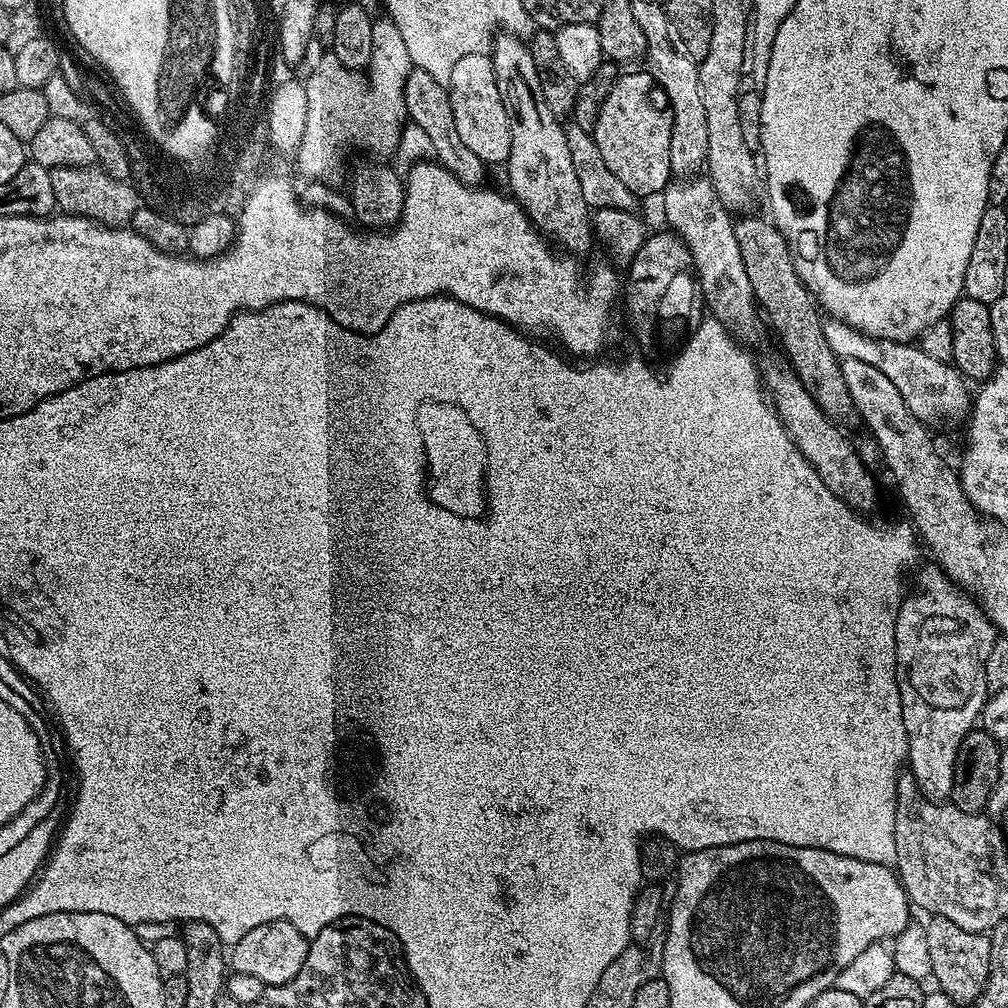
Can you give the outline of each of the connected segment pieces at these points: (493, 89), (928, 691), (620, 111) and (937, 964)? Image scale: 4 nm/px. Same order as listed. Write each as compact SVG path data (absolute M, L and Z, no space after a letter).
M483 51L458 58L458 62L454 62L454 66L450 70L446 87L450 106L454 110L454 130L458 130L464 145L473 154L478 154L478 158L482 158L485 165L503 165L510 154L512 135L510 134L510 118L506 118L506 106L502 106L502 94L498 94L498 82L494 74L491 55L487 51Z
M939 566L931 567L924 568L920 572L920 589L913 596L905 595L900 602L898 618L896 619L896 680L900 683L902 722L906 726L906 734L908 735L907 767L912 767L912 776L916 779L917 786L928 795L925 797L929 801L944 802L952 794L952 779L954 778L954 766L956 765L958 746L962 742L964 735L972 731L974 725L977 723L978 717L981 715L985 701L990 696L990 689L986 682L986 658L990 658L990 650L998 638L998 633L993 628L992 621L988 619L988 615L985 614L984 609L980 607L979 603L971 595L965 594L953 581L949 580L943 568Z
M646 70L621 75L606 94L598 114L595 137L606 166L637 198L663 193L673 179L670 166L672 110L660 85Z
M932 916L927 921L927 947L932 963L931 975L936 978L939 991L946 993L957 1005L968 1006L983 994L990 974L991 942L983 932L962 930L941 916Z

